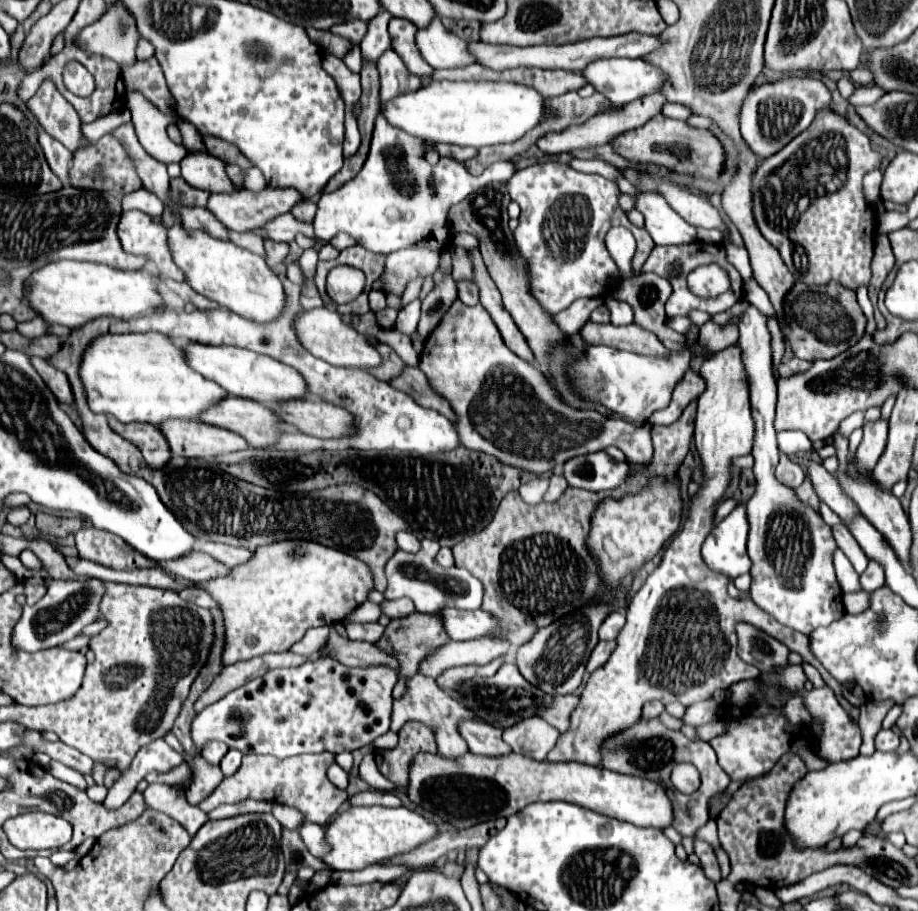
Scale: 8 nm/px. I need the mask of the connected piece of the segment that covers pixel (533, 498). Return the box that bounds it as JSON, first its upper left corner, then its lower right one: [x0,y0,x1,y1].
[519,478,549,504]

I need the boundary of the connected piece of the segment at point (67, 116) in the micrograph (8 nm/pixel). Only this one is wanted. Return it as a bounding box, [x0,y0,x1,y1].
[27,80,91,152]

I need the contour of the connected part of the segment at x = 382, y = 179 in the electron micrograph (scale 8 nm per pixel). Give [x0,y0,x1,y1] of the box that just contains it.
[313,50,519,254]

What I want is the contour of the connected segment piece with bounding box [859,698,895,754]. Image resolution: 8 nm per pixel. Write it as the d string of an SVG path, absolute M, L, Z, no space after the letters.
M867 700L861 706L861 714L859 714L859 726L863 732L863 744L861 744L861 754L873 754L875 746L873 746L873 736L881 730L881 722L887 714L889 708L893 708L895 702L893 700L881 700L881 702L871 702Z

